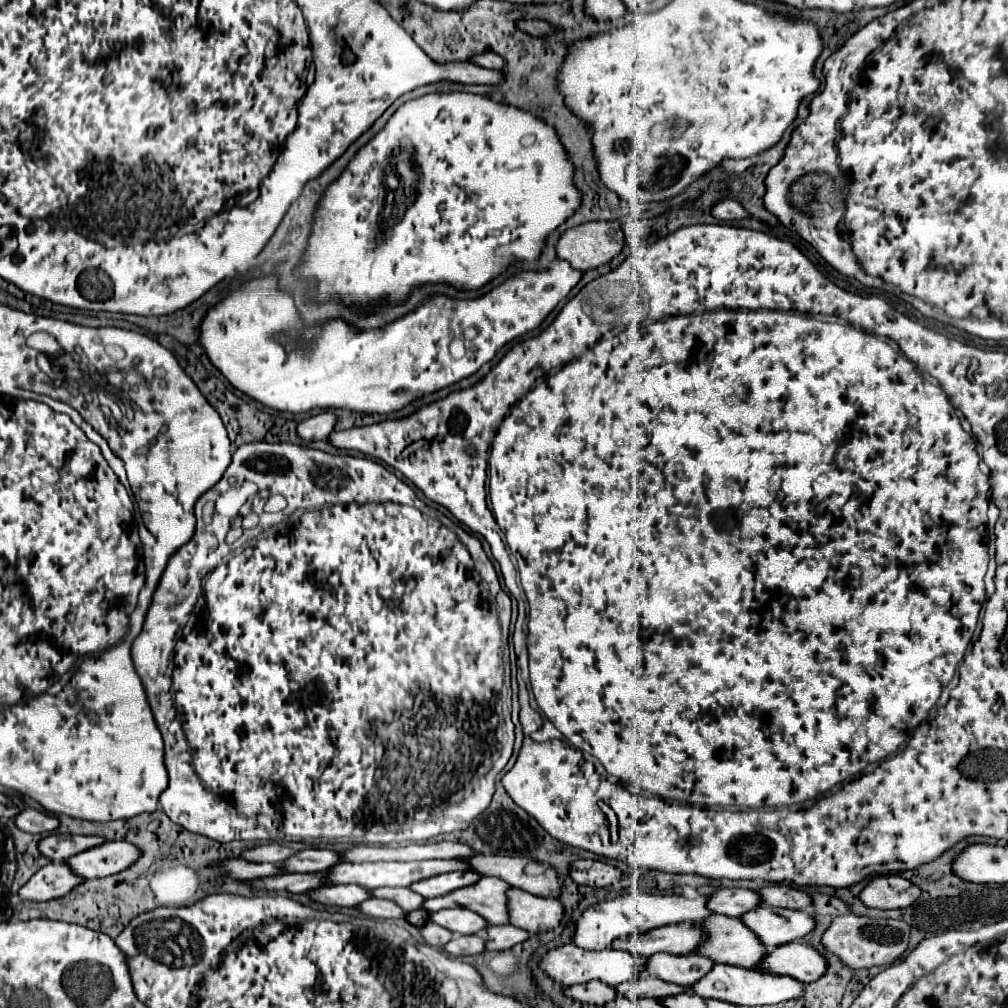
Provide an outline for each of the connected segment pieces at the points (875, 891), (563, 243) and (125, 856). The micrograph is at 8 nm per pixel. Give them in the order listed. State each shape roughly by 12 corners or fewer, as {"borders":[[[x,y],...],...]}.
{"borders":[[[900,875],[874,877],[860,901],[876,909],[912,905],[920,889]],[[616,221],[566,229],[556,255],[586,271],[624,247]],[[106,841],[64,859],[78,877],[114,875],[140,853],[124,841]]]}

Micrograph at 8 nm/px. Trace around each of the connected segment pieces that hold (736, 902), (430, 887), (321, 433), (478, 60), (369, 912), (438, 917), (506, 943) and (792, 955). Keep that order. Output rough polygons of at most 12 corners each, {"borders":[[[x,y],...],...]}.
{"borders":[[[718,889],[708,897],[712,913],[740,917],[760,903],[750,889]],[[452,871],[426,877],[408,889],[422,897],[440,897],[472,885],[474,871]],[[318,413],[296,425],[304,441],[322,441],[334,429],[332,413]],[[492,51],[468,61],[486,69],[500,69],[504,59]],[[386,899],[362,901],[366,917],[402,919],[404,911]],[[440,909],[428,919],[456,935],[472,935],[488,923],[468,909]],[[488,925],[484,949],[504,951],[530,937],[514,925]],[[794,941],[766,953],[754,969],[808,983],[824,959]]]}

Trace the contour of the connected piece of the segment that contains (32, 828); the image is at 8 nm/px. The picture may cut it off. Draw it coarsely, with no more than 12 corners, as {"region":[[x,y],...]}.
{"region":[[24,809],[14,825],[26,833],[48,833],[58,819],[38,809]]}

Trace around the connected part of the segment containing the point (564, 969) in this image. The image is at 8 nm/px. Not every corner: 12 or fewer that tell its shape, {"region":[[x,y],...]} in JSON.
{"region":[[546,951],[538,967],[568,987],[592,977],[630,981],[646,959],[624,951]]}

